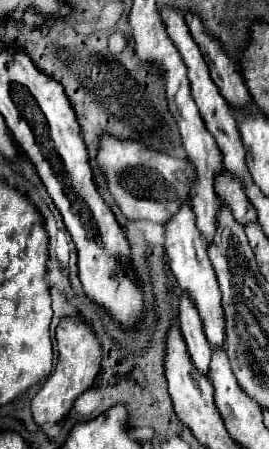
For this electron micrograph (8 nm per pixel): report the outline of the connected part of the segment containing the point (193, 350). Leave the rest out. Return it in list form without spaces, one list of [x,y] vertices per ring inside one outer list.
[[[186,291],[180,293],[180,327],[182,327],[182,335],[184,335],[184,341],[188,345],[188,353],[194,361],[196,369],[206,375],[208,359],[210,359],[210,345],[204,335],[202,319],[200,319],[200,315]]]

